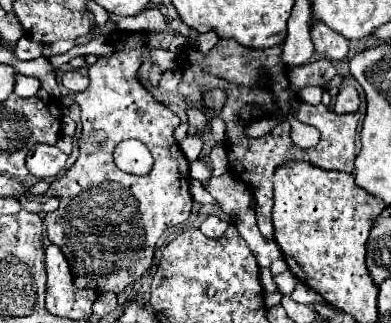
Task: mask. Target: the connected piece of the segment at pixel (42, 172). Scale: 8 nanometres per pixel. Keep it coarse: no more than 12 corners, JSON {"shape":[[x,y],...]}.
{"shape":[[38,143],[26,167],[38,179],[52,179],[68,157],[58,147]]}

